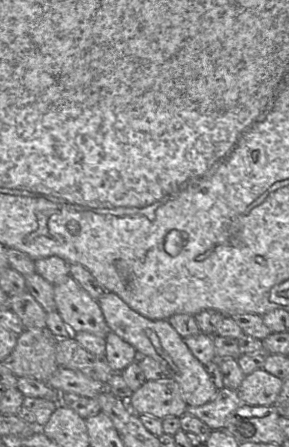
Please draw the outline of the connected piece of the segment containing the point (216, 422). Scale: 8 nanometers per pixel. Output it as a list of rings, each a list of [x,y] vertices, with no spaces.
[[[220,388],[209,403],[188,406],[186,413],[202,420],[211,430],[224,430],[227,419],[242,405],[237,390]]]

